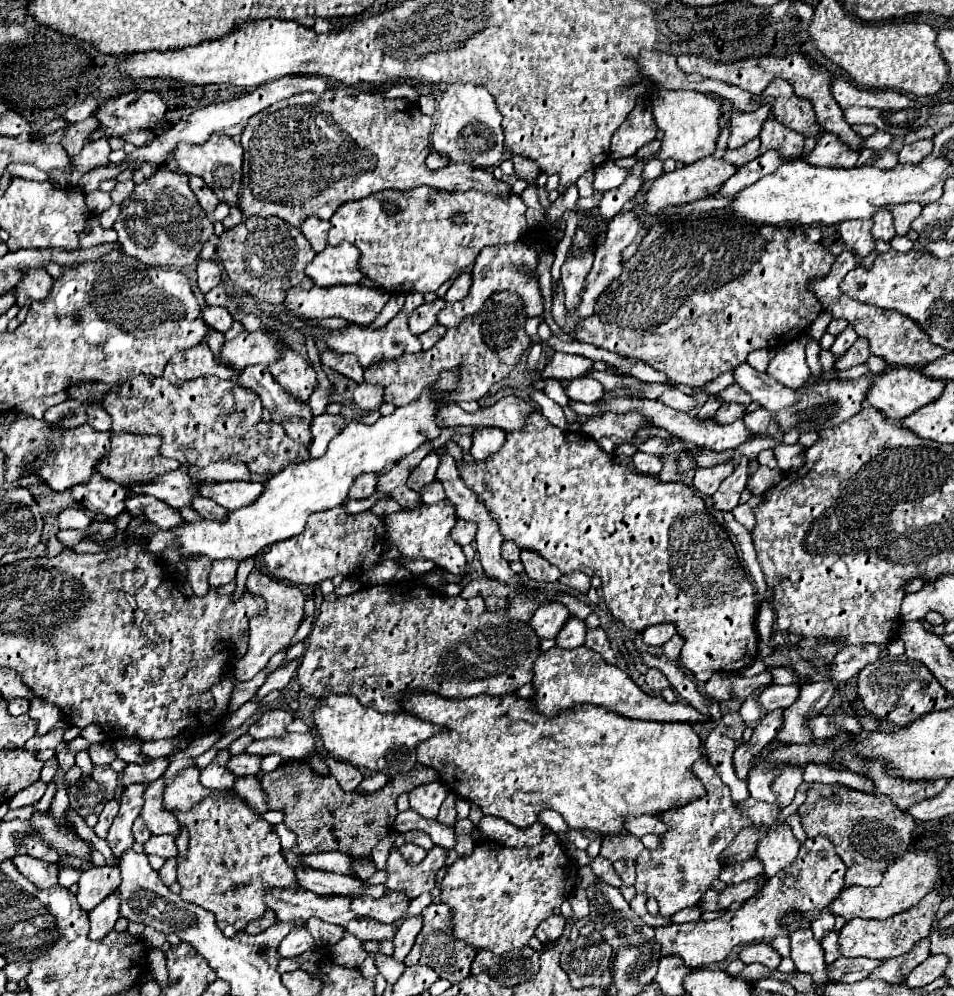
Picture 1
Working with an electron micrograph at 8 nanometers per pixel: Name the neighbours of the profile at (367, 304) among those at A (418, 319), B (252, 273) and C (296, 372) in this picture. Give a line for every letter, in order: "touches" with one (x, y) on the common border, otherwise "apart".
A: apart
B: touches (296, 287)
C: apart

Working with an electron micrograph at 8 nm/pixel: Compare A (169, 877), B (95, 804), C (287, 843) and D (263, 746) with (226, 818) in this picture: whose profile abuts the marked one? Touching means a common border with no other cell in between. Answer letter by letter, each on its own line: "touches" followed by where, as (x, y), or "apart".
A: touches (176, 869)
B: apart
C: touches (278, 838)
D: apart

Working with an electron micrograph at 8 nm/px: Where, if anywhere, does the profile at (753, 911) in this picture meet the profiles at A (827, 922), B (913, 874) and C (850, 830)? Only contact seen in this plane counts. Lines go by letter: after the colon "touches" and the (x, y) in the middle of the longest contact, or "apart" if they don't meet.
A: touches (817, 916)
B: touches (836, 897)
C: touches (836, 854)

